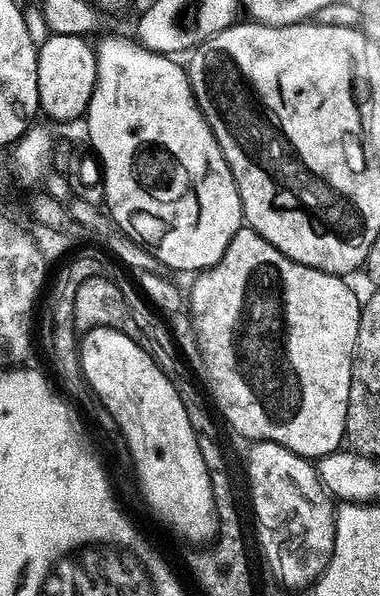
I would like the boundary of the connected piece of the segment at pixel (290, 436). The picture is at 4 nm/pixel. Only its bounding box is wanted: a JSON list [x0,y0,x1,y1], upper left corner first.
[189,226,361,458]

